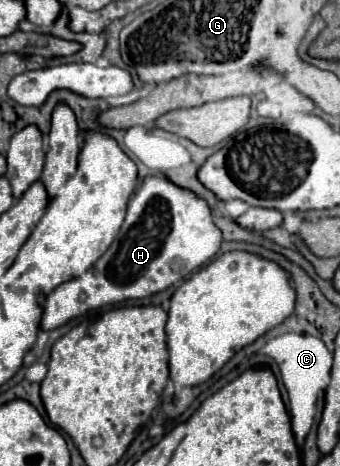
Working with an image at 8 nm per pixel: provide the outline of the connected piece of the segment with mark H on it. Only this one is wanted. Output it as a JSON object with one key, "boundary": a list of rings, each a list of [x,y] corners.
{"boundary":[[[148,175],[140,181],[122,229],[108,251],[86,273],[68,279],[46,295],[40,327],[56,329],[90,309],[164,291],[206,265],[218,253],[220,243],[222,233],[214,225],[204,199],[190,189],[174,185],[168,177]]]}

